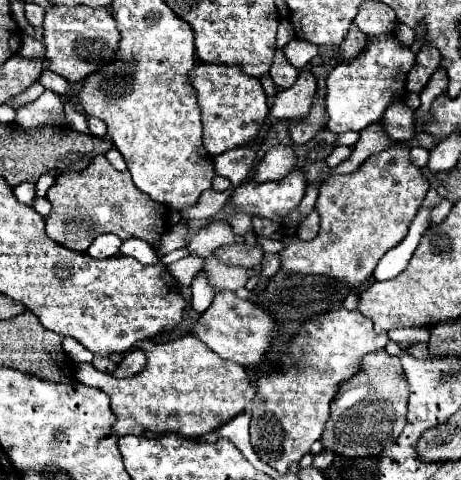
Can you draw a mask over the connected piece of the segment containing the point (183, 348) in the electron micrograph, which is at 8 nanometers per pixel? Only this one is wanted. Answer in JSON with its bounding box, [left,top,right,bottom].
[75,335,255,439]

